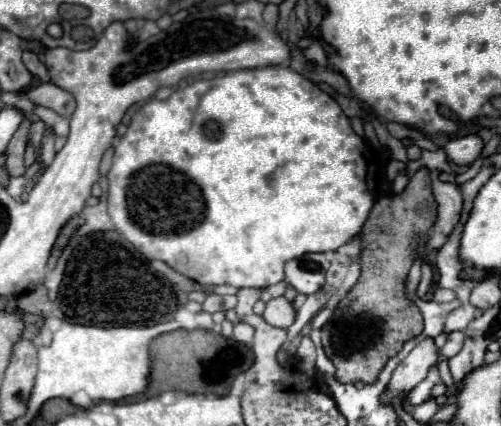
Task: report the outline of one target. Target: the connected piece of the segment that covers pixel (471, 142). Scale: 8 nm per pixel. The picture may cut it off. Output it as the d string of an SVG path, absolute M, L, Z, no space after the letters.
M469 134L463 138L453 138L445 144L447 158L457 166L471 166L483 150L483 140L477 134Z

